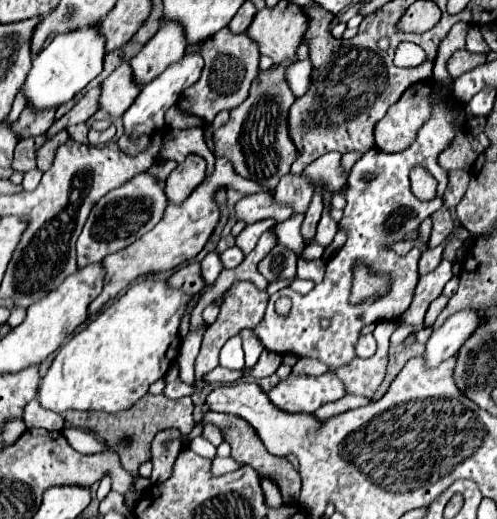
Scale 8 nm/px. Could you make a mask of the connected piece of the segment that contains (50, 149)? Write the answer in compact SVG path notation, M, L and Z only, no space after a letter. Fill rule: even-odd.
M63 130L56 135L53 135L51 139L47 139L47 141L43 143L41 151L37 149L37 167L39 167L41 171L47 171L47 169L51 167L51 163L53 163L53 155L55 155L59 143L65 143L69 137L67 130Z

